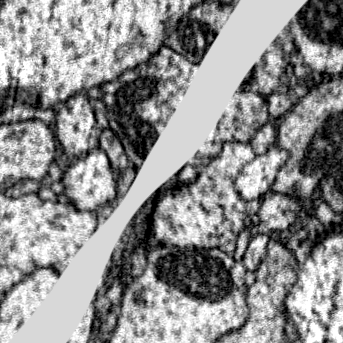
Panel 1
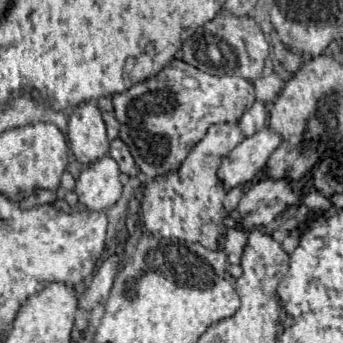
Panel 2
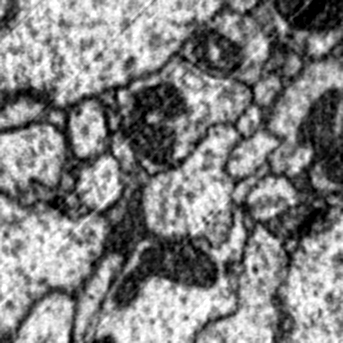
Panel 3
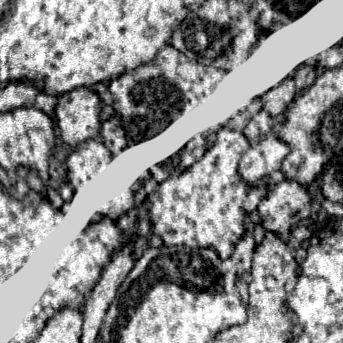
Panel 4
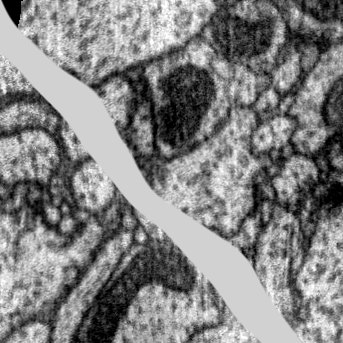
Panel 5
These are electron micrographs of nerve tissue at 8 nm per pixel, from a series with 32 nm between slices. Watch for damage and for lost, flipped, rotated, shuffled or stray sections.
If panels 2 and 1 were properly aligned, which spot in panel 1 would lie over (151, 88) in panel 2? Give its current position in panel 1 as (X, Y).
(141, 74)

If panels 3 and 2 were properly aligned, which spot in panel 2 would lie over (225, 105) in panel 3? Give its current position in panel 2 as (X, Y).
(228, 102)

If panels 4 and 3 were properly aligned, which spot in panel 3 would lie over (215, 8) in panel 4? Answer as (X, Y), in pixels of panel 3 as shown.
(229, 22)

